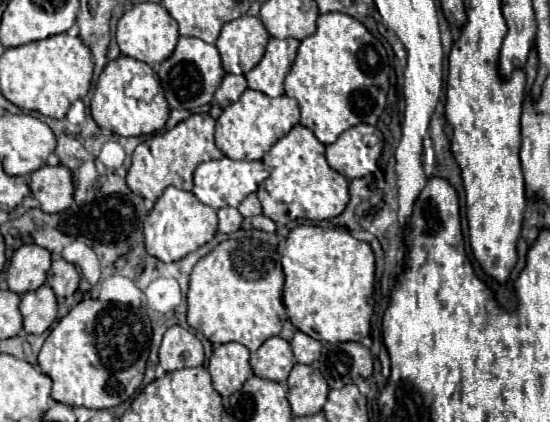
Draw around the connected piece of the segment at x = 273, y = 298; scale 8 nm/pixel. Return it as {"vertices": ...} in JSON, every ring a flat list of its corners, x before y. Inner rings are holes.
{"vertices":[[228,239,202,257,190,273,188,325,216,343,238,341,256,351,268,337,280,335,286,317,282,301,284,273,276,247,260,239]]}

